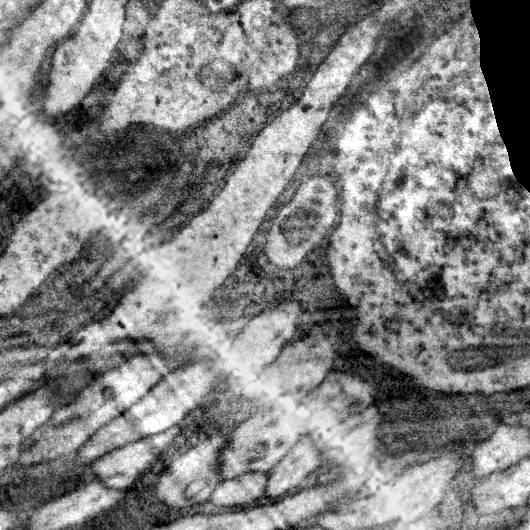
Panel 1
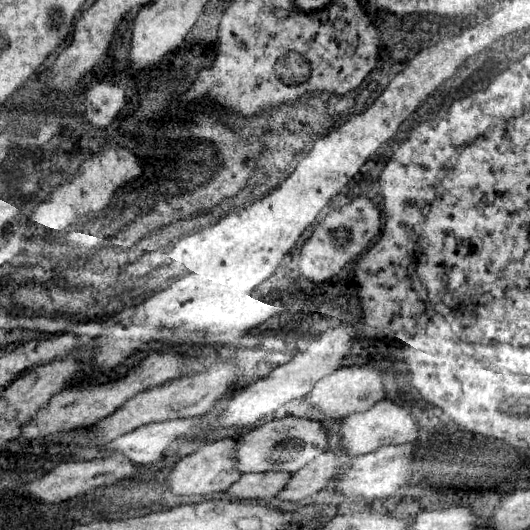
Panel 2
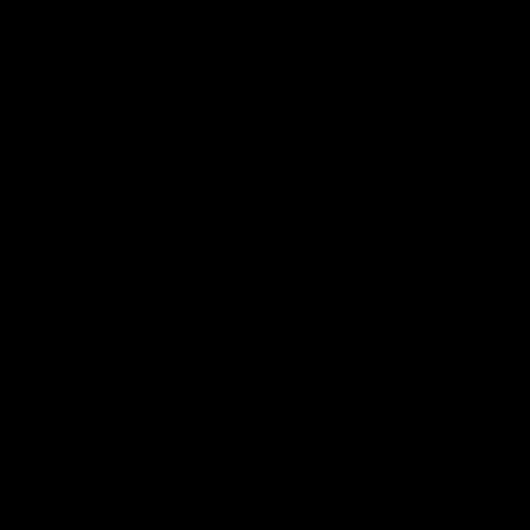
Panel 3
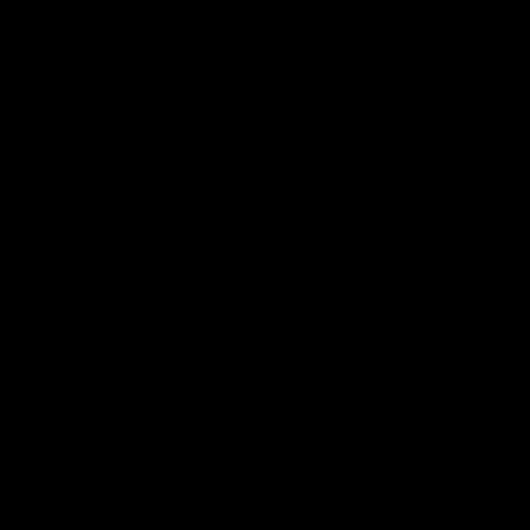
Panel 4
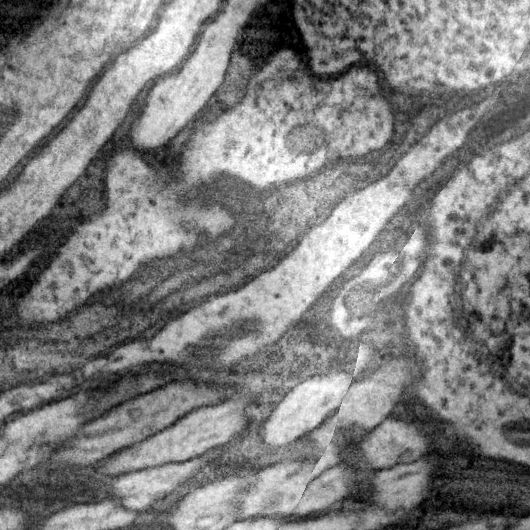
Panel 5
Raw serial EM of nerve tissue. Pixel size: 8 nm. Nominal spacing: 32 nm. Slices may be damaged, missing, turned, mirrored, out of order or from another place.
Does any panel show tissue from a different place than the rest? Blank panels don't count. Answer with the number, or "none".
none

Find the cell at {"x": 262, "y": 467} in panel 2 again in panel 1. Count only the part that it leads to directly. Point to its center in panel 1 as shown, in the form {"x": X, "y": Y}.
{"x": 258, "y": 445}

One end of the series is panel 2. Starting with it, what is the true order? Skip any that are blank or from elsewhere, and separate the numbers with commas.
2, 1, 5

